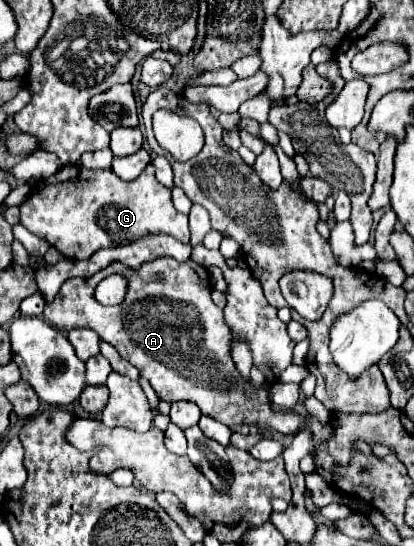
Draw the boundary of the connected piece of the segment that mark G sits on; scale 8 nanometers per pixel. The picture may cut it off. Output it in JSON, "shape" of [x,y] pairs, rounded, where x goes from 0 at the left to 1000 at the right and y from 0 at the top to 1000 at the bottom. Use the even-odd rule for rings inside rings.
{"shape":[[[193,300],[150,304],[135,319],[126,319],[111,330],[97,330],[63,374],[48,377],[48,407],[92,436],[111,440],[121,451],[130,451],[150,469],[169,476],[213,476],[232,458],[242,454],[275,454],[314,447],[353,429],[406,429],[440,447],[454,447],[459,421],[454,421],[454,396],[435,392],[415,377],[411,344],[391,341],[372,322],[372,304],[357,300],[353,311],[319,333],[290,330],[271,311],[213,311]]]}

